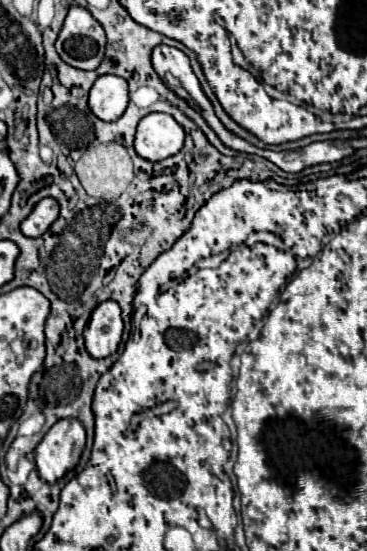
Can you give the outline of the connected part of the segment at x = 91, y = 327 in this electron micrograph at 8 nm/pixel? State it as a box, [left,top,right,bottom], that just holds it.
[83,300,123,358]

